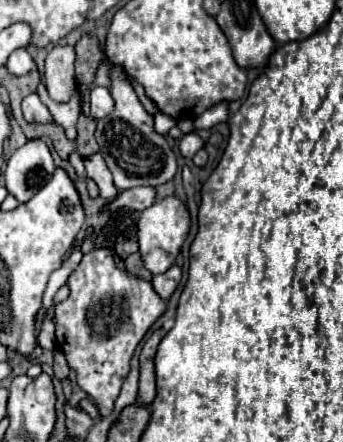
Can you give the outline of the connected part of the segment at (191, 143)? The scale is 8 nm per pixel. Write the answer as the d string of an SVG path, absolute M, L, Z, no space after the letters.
M187 133L187 135L181 139L181 145L179 145L181 153L183 153L187 159L191 159L201 147L203 147L203 139L201 139L197 133Z

